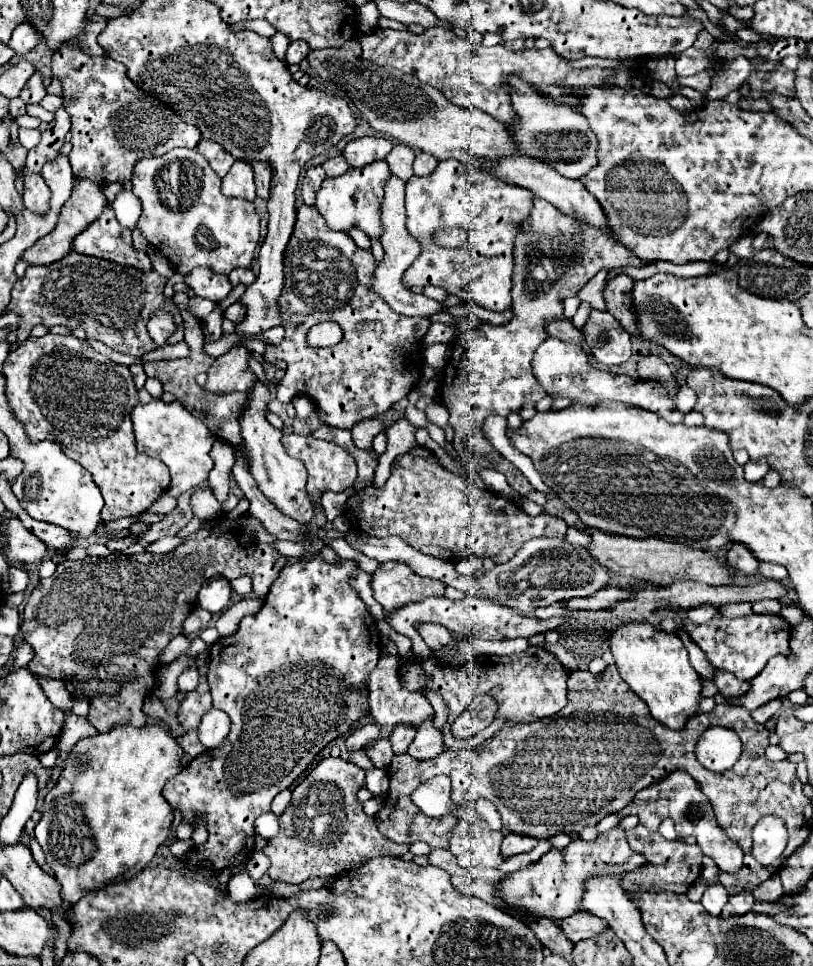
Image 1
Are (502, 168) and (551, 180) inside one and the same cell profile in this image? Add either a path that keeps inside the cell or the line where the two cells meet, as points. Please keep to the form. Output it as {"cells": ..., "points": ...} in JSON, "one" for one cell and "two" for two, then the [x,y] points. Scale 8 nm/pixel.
{"cells":"one","points":[[520,178]]}

